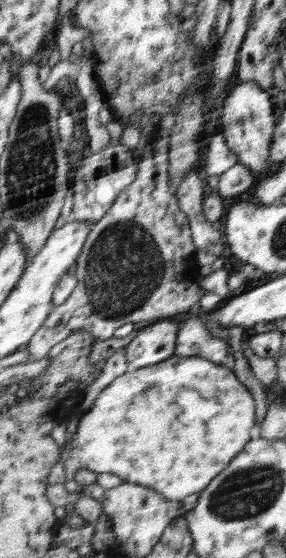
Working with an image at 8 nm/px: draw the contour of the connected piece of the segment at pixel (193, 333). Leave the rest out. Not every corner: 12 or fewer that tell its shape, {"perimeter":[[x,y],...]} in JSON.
{"perimeter":[[203,314],[179,324],[177,356],[230,364],[228,343],[213,337]]}

